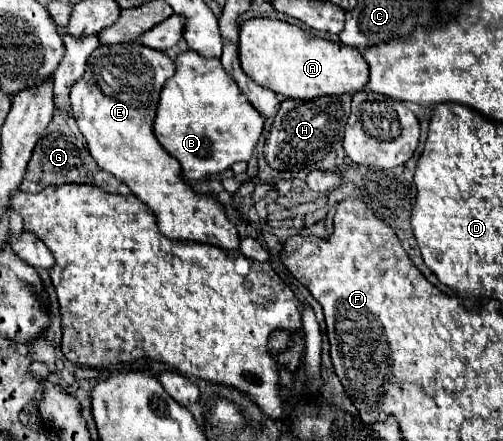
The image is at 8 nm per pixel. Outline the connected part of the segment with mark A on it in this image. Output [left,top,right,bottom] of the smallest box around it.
[239,19,369,99]

